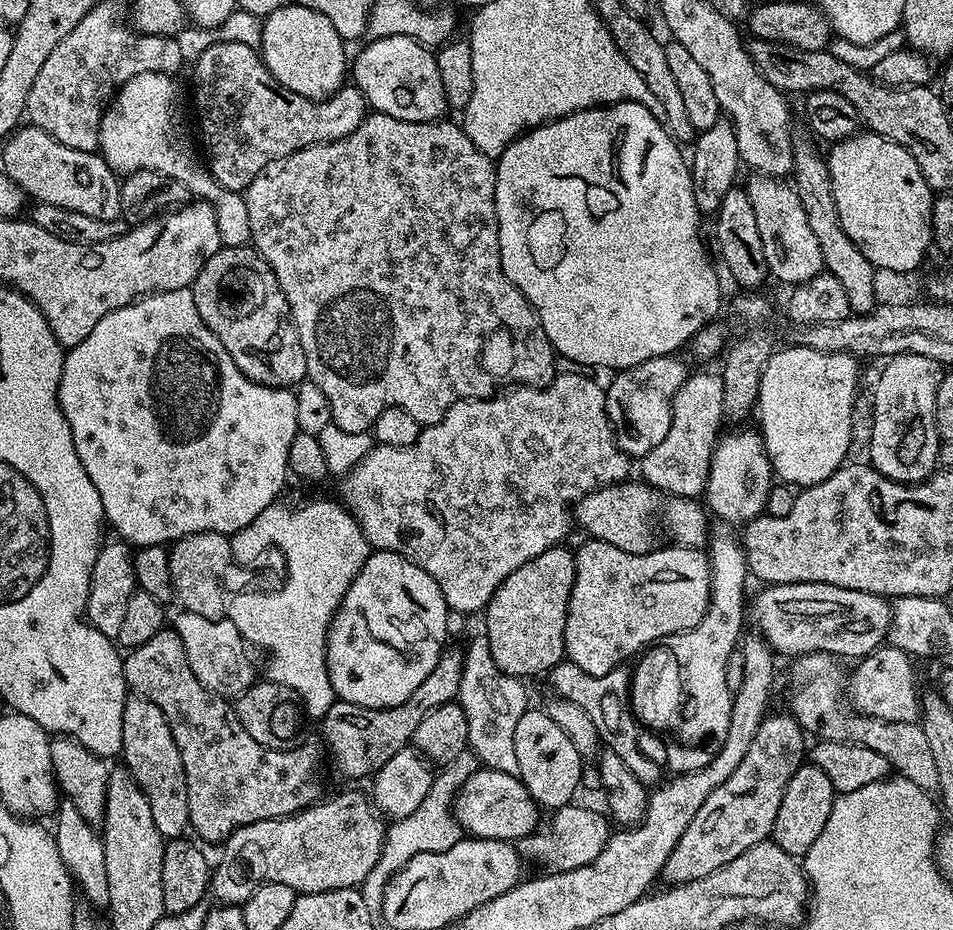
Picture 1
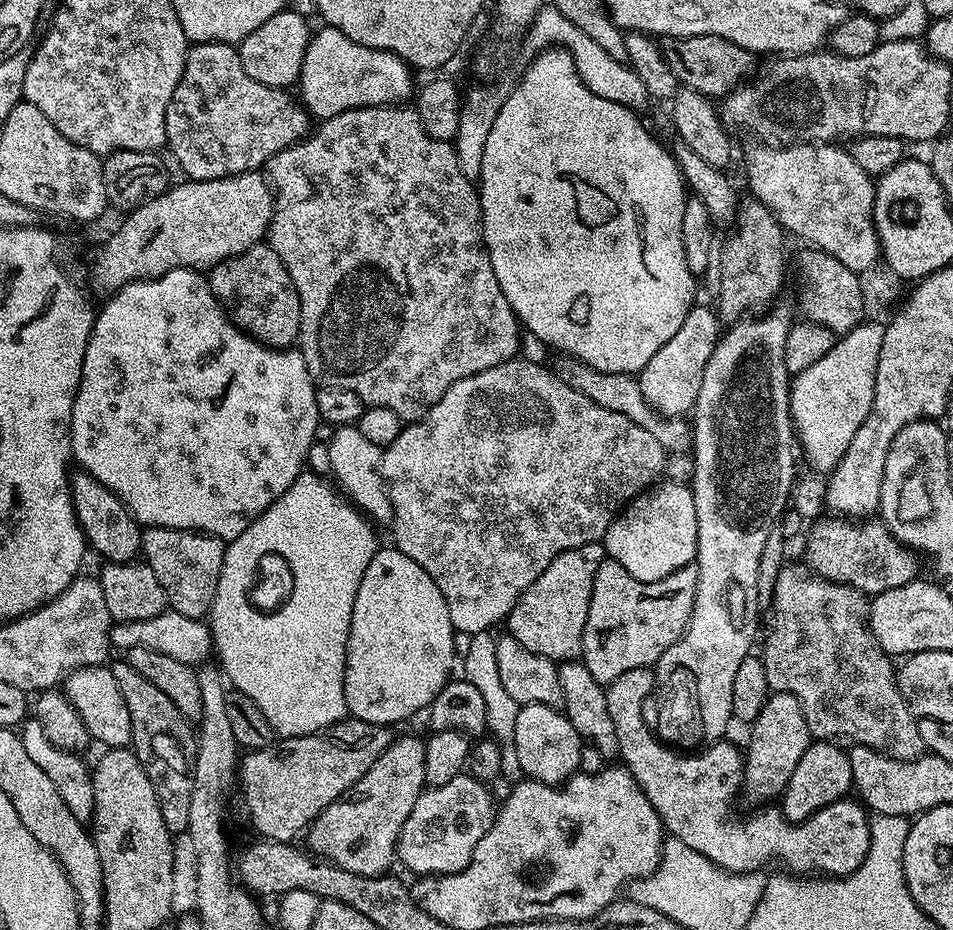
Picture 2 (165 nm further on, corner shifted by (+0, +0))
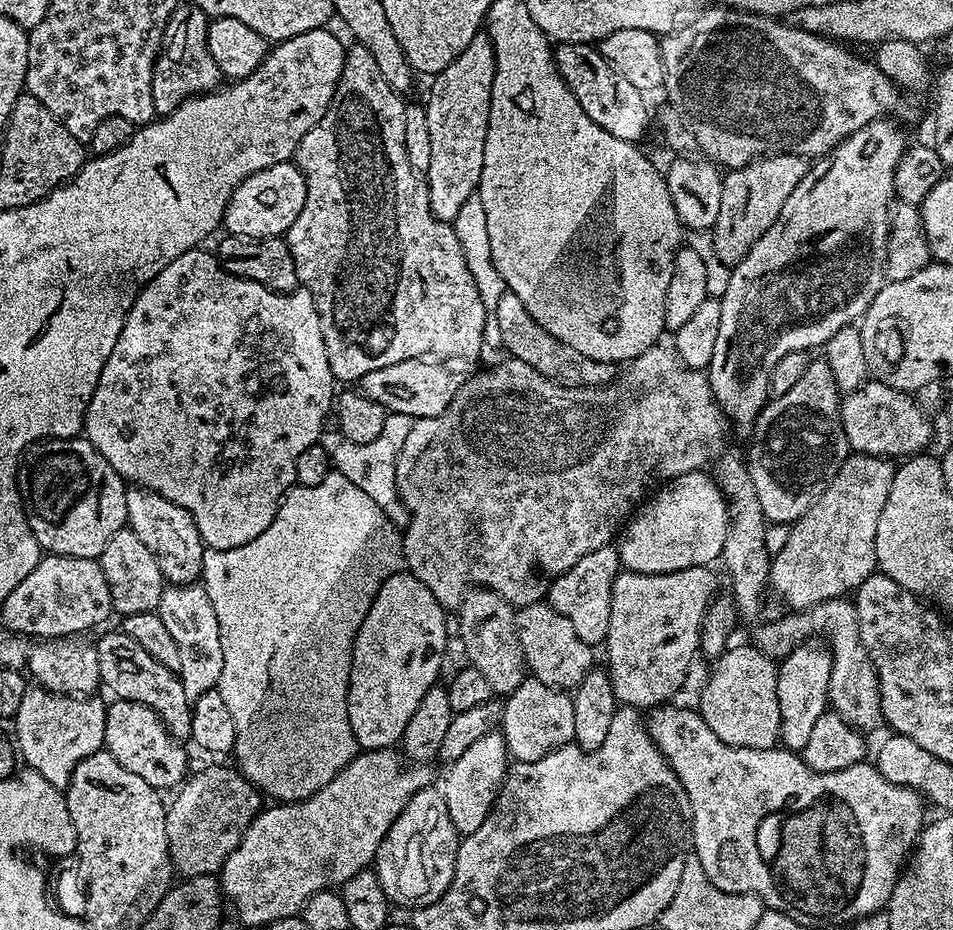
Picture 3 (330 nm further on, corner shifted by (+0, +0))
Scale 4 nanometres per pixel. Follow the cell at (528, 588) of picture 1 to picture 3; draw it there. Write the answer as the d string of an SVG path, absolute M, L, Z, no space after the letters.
M611 543L598 550L590 550L590 554L578 558L578 562L574 562L570 570L553 580L548 588L547 603L558 610L558 614L574 622L574 630L578 630L578 638L582 638L582 642L599 646L607 641L610 630L610 598L616 575L621 571L620 549L615 543Z

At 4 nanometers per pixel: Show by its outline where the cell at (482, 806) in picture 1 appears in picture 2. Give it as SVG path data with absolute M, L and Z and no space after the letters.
M471 774L455 776L437 788L429 787L414 802L398 845L399 863L421 876L449 876L460 872L470 861L478 842L490 830L494 819L494 803L485 785Z

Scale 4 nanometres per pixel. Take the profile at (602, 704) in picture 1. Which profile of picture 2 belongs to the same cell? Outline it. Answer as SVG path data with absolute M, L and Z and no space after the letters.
M639 668L626 670L622 678L614 678L614 682L607 685L606 691L610 718L614 718L618 734L619 759L628 773L636 779L646 798L650 798L650 806L654 806L654 810L664 821L669 837L686 842L690 850L698 850L698 854L710 858L710 862L714 862L726 872L758 872L767 869L766 866L771 860L781 860L788 867L785 869L796 874L816 873L828 878L849 876L854 870L858 870L870 850L872 829L869 813L863 803L845 798L818 810L800 824L789 824L783 812L776 806L761 807L764 809L754 813L749 820L739 820L738 817L732 816L732 799L735 798L736 792L738 796L744 782L744 756L741 749L739 752L732 744L715 742L695 754L689 754L662 743L650 727L649 721L648 724L644 721L644 703L647 700L649 703L655 686L655 671L652 668Z

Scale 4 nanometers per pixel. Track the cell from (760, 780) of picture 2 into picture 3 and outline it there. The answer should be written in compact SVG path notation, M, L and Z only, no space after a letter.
M801 642L799 646L779 661L778 710L780 711L780 740L788 751L799 753L810 738L814 725L822 714L829 711L828 687L832 673L829 653L816 644Z

